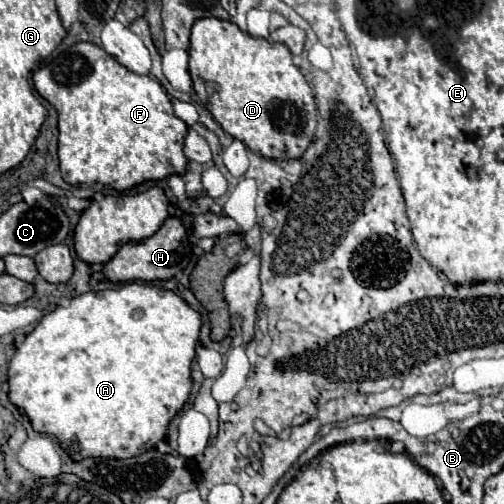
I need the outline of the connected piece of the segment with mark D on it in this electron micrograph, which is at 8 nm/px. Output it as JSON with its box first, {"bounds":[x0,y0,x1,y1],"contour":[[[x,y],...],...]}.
{"bounds":[189,19,317,159],"contour":[[[201,19],[191,29],[189,73],[193,89],[213,119],[267,159],[301,159],[315,139],[317,105],[313,89],[281,43],[249,37],[231,21]]]}

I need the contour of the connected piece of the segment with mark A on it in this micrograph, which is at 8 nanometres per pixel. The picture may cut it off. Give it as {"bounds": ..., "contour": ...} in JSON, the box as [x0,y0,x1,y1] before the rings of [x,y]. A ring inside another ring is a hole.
{"bounds":[7,285,201,459],"contour":[[[125,285],[119,289],[105,289],[97,293],[83,293],[79,297],[73,297],[69,307],[57,307],[55,311],[47,313],[37,327],[25,337],[23,345],[15,351],[9,371],[7,371],[7,381],[9,381],[9,401],[23,409],[25,415],[29,417],[31,425],[39,433],[55,435],[57,441],[67,447],[67,449],[81,449],[89,455],[95,457],[111,457],[111,459],[129,459],[145,453],[147,449],[155,447],[167,433],[169,421],[177,415],[177,411],[185,405],[189,399],[191,391],[191,361],[195,357],[195,345],[201,329],[201,317],[197,311],[193,311],[181,297],[177,297],[173,291],[165,291],[153,285]]]}

